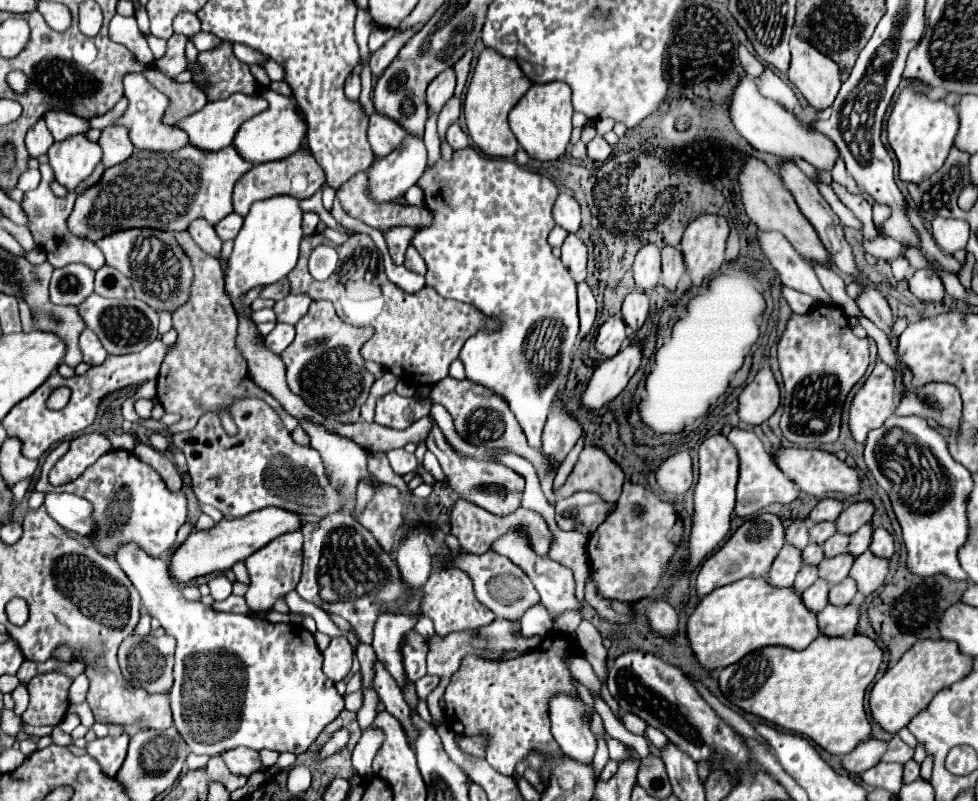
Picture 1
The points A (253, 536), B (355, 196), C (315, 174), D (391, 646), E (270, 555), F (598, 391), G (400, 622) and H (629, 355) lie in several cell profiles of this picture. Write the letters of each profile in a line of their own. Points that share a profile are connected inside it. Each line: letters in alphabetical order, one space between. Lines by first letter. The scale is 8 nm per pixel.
A
B
C
D G
E
F H

